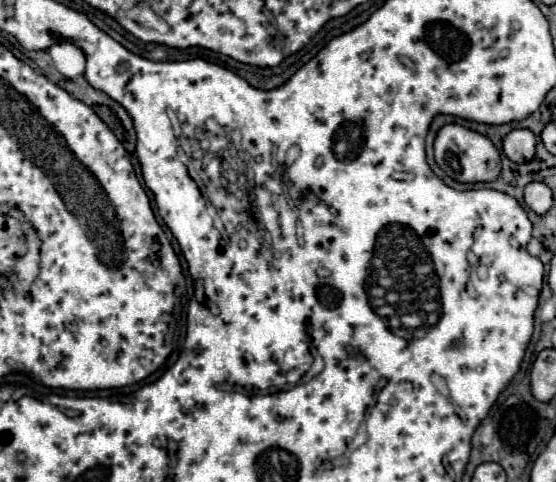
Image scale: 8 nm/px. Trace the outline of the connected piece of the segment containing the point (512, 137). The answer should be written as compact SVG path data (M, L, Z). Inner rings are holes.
M512 130L504 138L502 148L512 162L522 164L524 160L532 160L532 156L536 154L536 138L530 130Z

